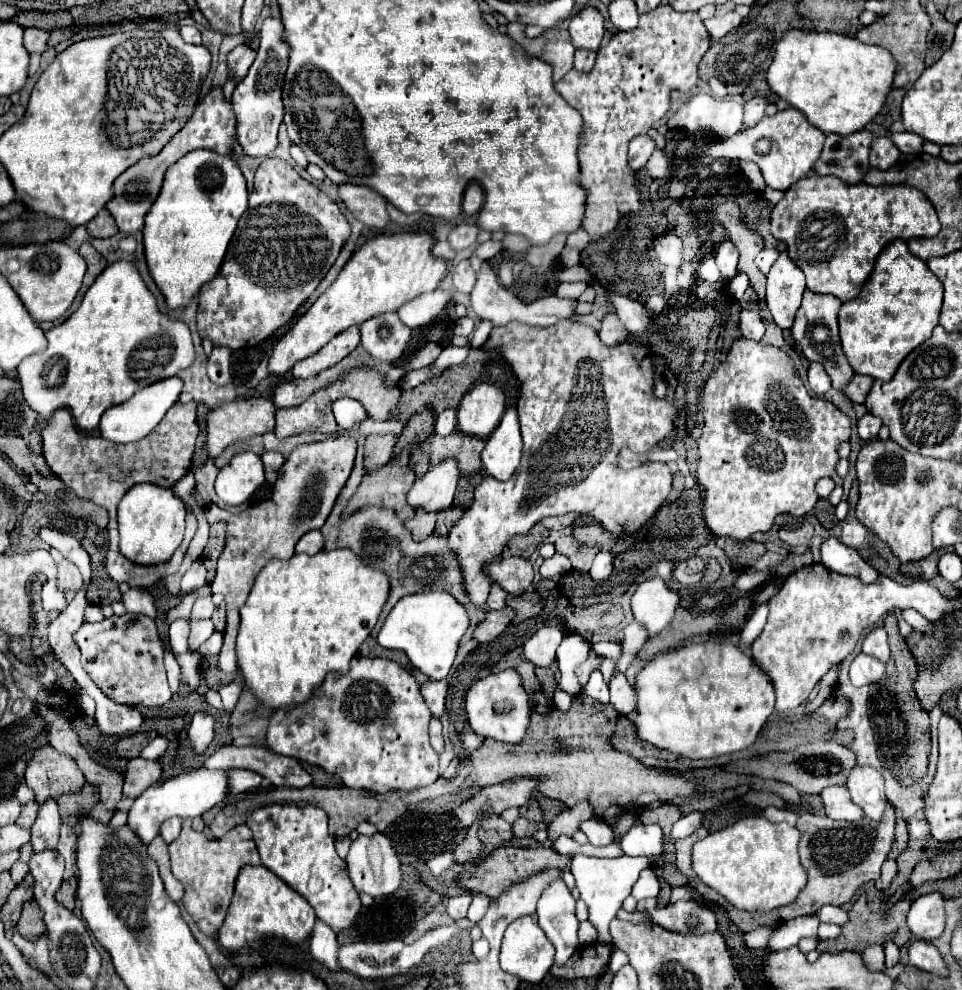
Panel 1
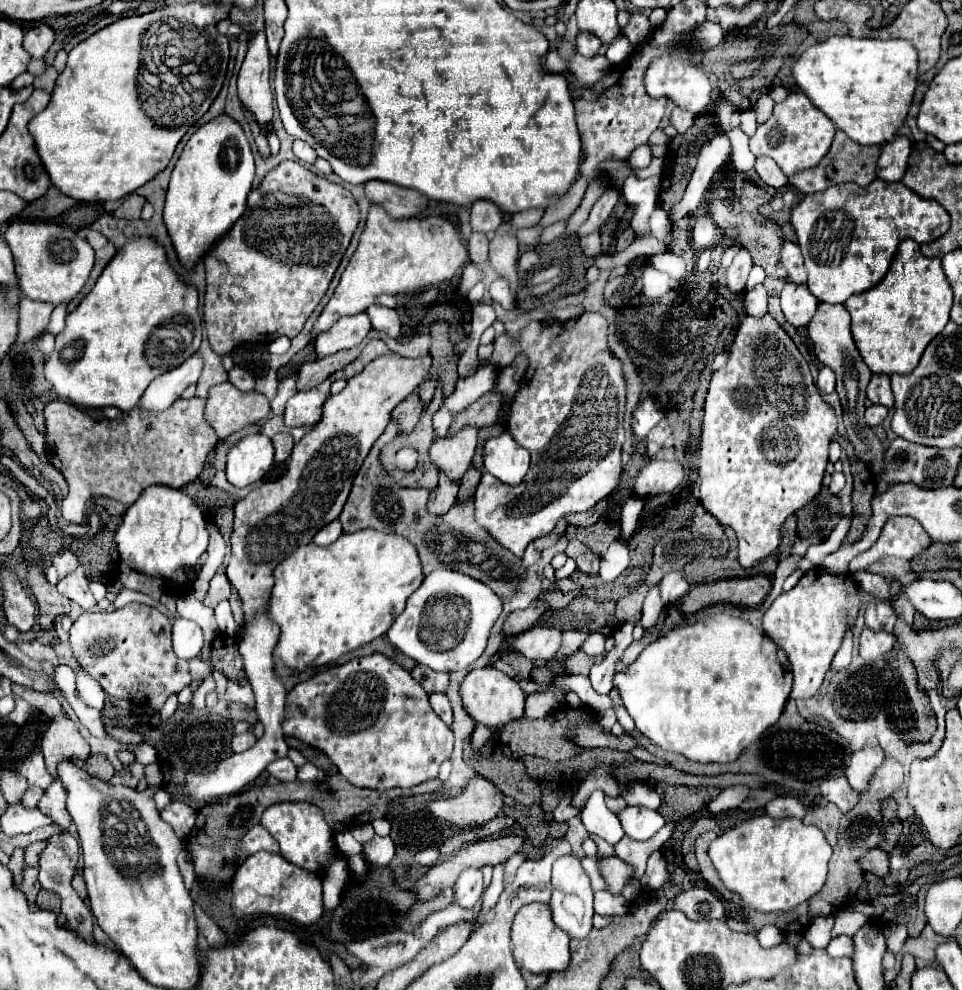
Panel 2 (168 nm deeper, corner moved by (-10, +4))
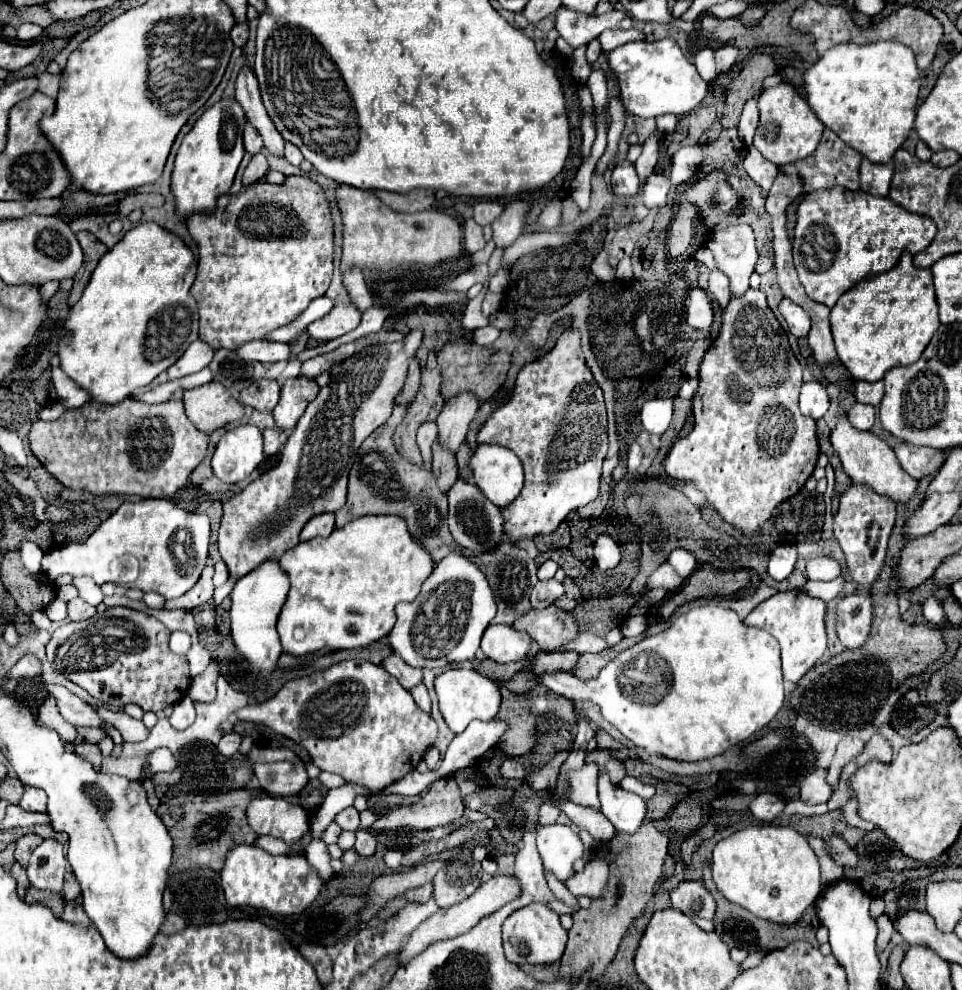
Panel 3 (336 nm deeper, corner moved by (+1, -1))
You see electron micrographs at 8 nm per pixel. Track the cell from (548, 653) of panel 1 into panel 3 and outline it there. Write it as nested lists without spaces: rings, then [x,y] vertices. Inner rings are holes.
[[[489,626],[481,638],[481,650],[495,662],[519,662],[525,660],[531,648],[531,636],[517,632],[511,626]]]

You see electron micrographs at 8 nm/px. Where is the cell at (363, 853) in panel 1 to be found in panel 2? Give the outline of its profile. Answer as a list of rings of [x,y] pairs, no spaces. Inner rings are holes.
[[[374,835],[368,843],[364,843],[364,853],[366,853],[366,859],[372,863],[372,865],[388,865],[394,857],[394,843],[390,837],[378,837]]]

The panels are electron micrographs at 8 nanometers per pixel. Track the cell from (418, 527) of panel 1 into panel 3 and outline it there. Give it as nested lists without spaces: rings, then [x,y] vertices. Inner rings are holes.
[[[439,440],[433,444],[433,460],[431,460],[431,472],[437,478],[439,490],[445,494],[457,480],[457,462],[455,456],[439,446]]]

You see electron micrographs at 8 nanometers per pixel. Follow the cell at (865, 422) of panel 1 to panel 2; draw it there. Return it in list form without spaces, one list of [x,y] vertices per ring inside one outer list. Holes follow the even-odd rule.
[[[870,405],[870,407],[866,407],[864,417],[866,417],[866,423],[870,427],[876,427],[876,425],[882,423],[882,419],[886,417],[886,413],[888,413],[888,409],[884,405]]]

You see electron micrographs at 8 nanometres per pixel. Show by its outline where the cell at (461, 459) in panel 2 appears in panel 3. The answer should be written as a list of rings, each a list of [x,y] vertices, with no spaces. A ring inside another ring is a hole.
[[[459,394],[445,404],[437,418],[439,442],[451,454],[457,454],[467,436],[467,428],[479,408],[479,400],[473,394]]]

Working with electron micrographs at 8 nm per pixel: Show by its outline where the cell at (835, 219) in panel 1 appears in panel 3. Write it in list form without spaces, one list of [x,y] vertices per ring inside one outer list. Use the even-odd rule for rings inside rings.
[[[827,188],[815,190],[803,196],[797,206],[797,224],[793,230],[793,260],[799,280],[807,292],[807,296],[815,302],[825,304],[827,308],[835,306],[841,294],[857,286],[865,278],[873,278],[885,270],[891,270],[901,252],[917,254],[925,250],[935,238],[935,222],[929,216],[907,212],[903,206],[895,204],[887,196],[871,196],[863,190],[845,190],[845,188]]]

